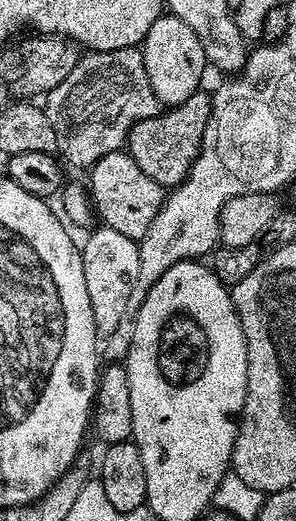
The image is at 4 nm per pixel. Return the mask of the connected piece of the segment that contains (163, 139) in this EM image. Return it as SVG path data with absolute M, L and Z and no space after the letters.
M184 104L181 106L173 106L164 109L164 114L155 114L144 116L135 123L125 134L125 150L131 155L132 160L135 161L137 168L149 176L157 183L160 188L174 188L182 181L184 174L187 173L189 165L189 150L187 154L187 145L192 145L193 134L191 138L191 110L190 105Z

